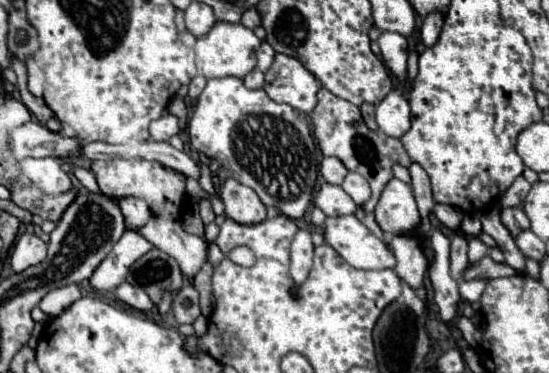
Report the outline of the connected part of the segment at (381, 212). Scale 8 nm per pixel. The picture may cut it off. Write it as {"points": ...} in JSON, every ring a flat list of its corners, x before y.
{"points":[[392,178,384,188,374,208,374,216,382,232,388,236,414,236,422,220,412,188,396,178]]}

